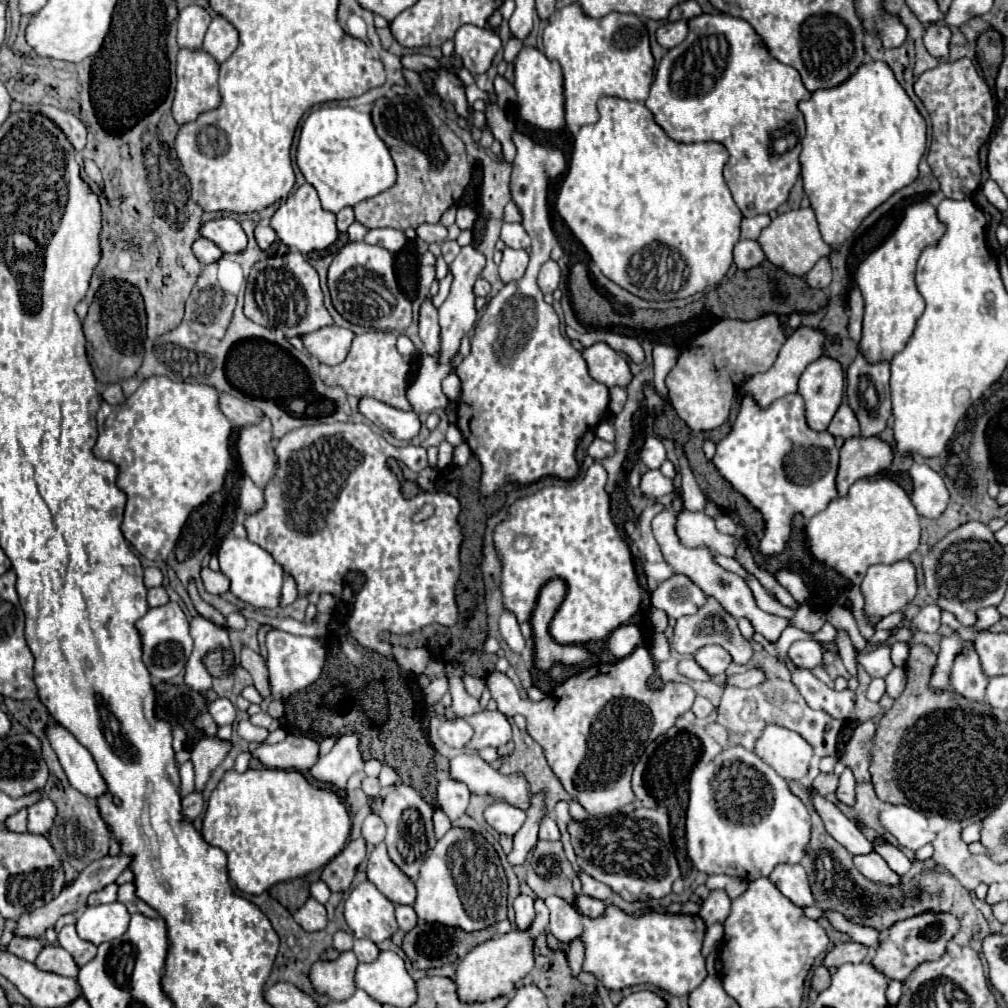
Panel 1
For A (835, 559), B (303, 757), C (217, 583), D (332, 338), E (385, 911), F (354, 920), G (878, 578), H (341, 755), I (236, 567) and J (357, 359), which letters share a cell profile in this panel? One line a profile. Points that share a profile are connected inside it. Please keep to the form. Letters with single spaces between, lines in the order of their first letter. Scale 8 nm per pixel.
A
B
C
D
E F
G
H
I
J

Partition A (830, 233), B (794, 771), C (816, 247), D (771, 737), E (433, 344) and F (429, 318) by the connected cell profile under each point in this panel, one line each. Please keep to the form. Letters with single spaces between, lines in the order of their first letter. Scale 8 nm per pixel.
A
B D
C
E F

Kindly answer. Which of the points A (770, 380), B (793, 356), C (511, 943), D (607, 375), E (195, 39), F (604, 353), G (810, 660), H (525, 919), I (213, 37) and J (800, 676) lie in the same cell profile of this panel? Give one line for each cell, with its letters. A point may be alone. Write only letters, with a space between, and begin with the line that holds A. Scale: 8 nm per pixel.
A B
C
D F
E
G
H
I
J

